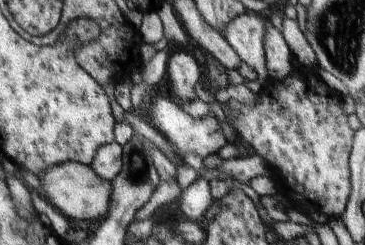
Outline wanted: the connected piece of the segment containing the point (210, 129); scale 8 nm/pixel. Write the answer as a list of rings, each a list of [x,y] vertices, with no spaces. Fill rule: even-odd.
[[[158,97],[153,99],[148,113],[152,127],[157,129],[167,140],[171,141],[182,154],[193,153],[193,155],[198,155],[205,159],[209,155],[221,151],[221,147],[225,147],[225,145],[230,143],[227,141],[227,137],[223,133],[223,127],[221,127],[217,117],[207,114],[200,119],[196,119],[183,111],[175,98]]]

